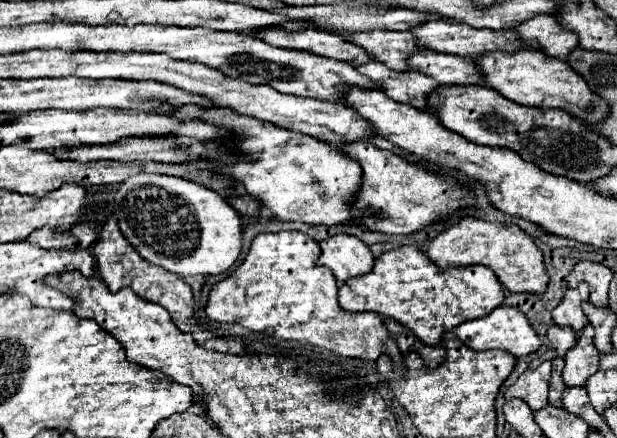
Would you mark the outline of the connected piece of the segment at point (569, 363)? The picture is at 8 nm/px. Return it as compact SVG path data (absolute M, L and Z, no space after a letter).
M588 324L578 338L576 346L566 354L566 368L562 372L564 382L568 388L572 386L586 386L588 376L596 374L600 366L600 352L594 346L594 328Z

